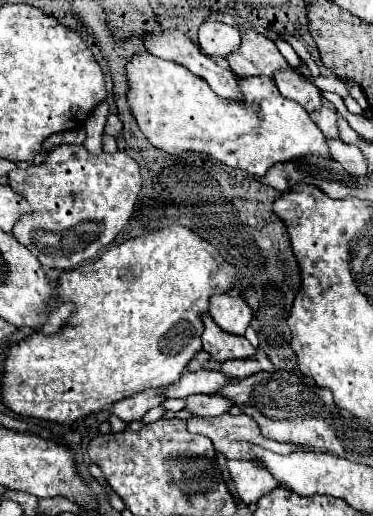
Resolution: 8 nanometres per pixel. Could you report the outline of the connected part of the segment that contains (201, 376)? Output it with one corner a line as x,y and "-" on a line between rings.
201,369
195,373
183,373
181,381
175,385
169,385
165,389
167,397
189,397
195,393
217,393
221,387
225,387
231,379
225,377
225,373
221,371
209,371
209,369

